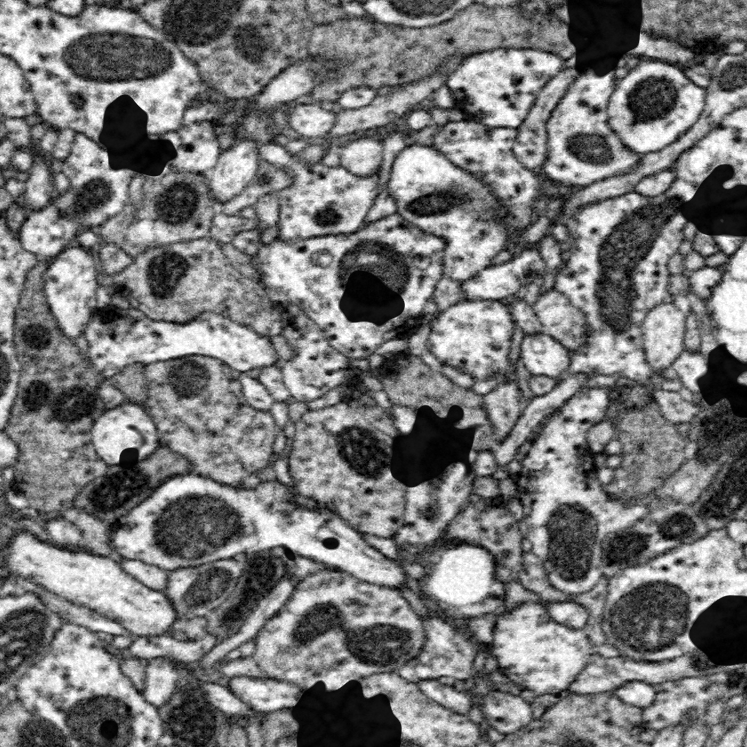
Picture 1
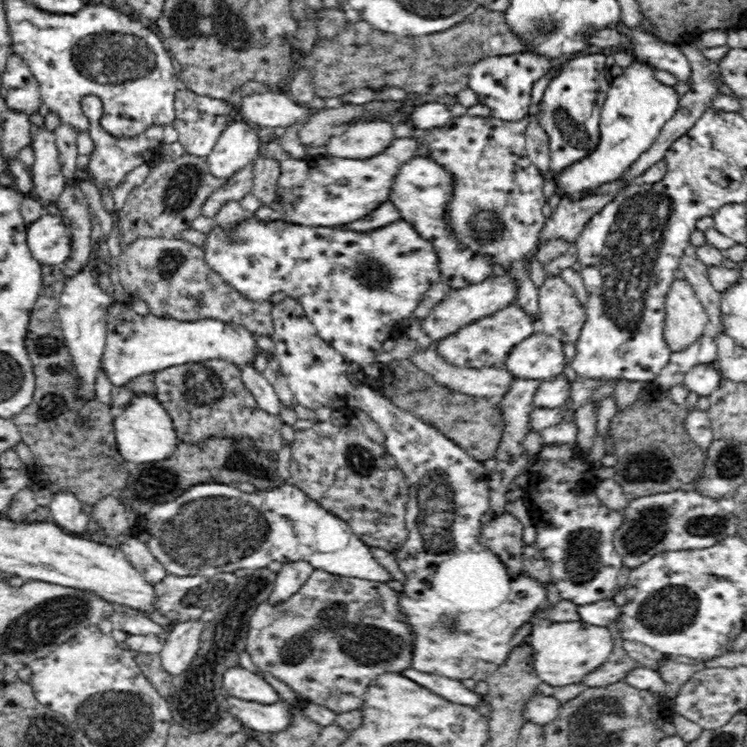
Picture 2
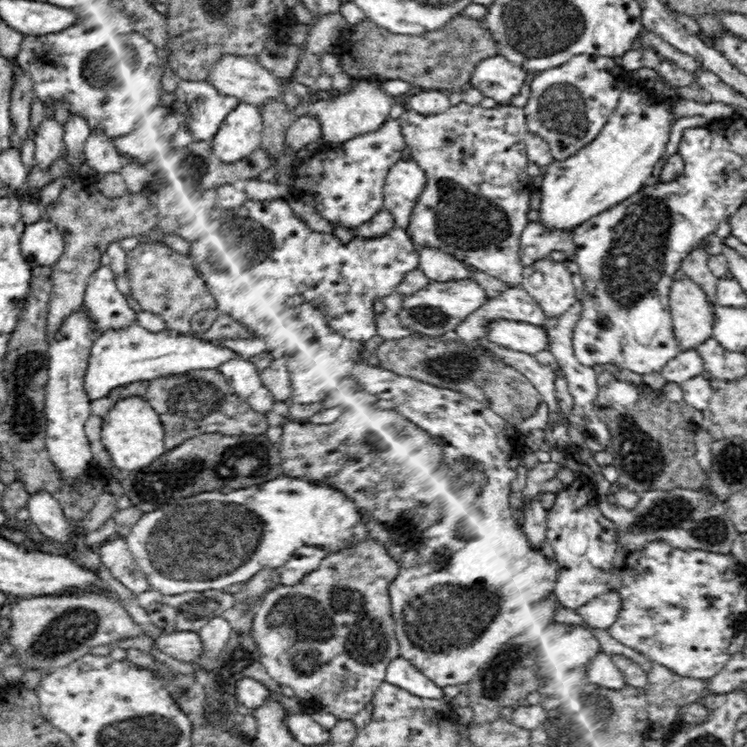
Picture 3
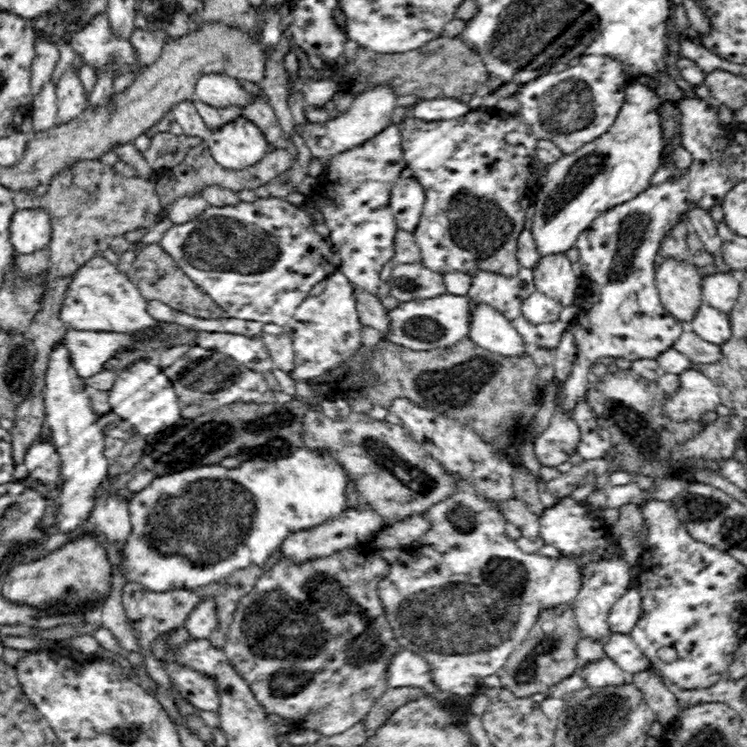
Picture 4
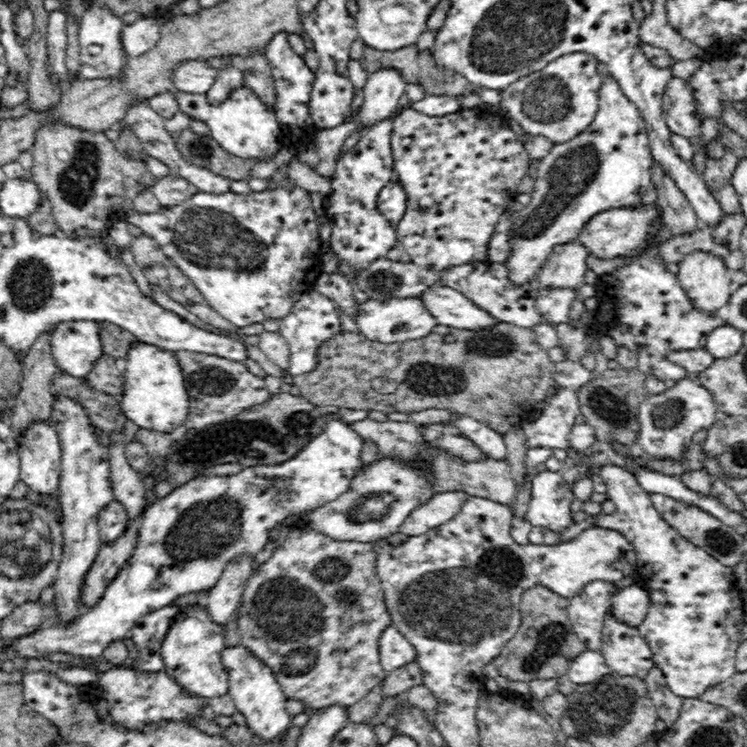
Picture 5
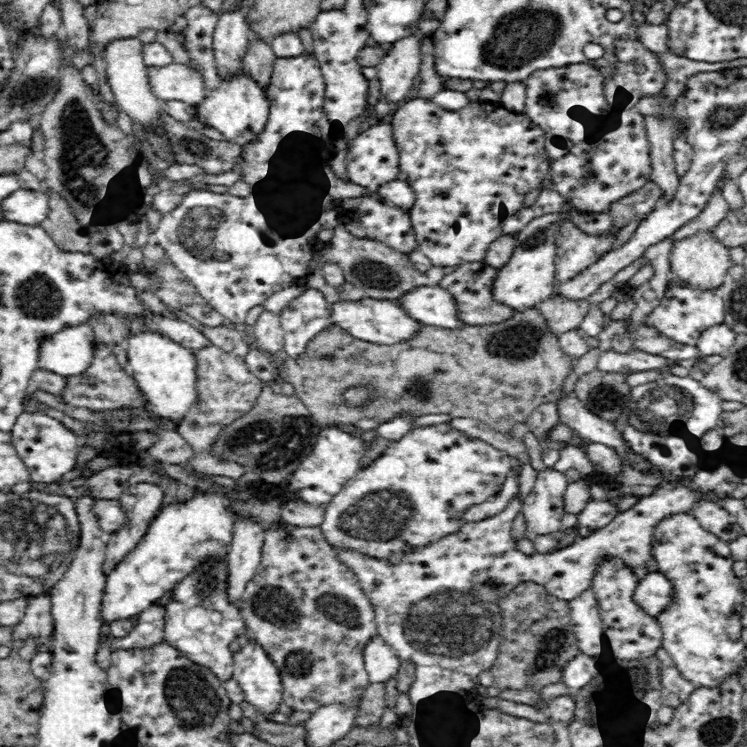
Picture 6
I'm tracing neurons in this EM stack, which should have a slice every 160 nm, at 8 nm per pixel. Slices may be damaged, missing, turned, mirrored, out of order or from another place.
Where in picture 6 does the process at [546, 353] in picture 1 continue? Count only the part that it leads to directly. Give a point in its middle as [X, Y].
[433, 306]

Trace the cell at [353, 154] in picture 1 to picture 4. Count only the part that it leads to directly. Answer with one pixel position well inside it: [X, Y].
[371, 114]

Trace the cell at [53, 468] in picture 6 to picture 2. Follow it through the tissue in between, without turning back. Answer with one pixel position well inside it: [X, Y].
[65, 508]

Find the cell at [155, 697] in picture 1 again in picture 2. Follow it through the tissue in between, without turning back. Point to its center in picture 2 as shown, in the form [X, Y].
[182, 646]

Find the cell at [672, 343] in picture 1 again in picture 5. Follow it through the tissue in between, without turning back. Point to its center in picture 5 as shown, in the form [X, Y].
[705, 280]

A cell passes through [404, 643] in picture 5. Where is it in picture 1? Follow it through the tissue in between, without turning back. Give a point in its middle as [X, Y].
[449, 697]

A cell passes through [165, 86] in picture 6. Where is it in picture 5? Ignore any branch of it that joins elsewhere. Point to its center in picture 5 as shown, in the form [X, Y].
[195, 77]

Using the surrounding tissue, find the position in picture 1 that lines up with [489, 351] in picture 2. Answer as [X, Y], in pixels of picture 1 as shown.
[487, 341]

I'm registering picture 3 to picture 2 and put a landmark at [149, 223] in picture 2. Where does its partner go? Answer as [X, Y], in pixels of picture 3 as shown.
[154, 235]

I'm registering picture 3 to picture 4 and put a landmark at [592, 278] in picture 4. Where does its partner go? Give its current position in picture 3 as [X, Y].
[601, 280]

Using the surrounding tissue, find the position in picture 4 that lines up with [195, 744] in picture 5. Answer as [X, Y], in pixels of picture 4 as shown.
[183, 743]

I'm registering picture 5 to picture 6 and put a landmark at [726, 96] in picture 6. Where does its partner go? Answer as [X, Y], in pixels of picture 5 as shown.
[714, 76]

